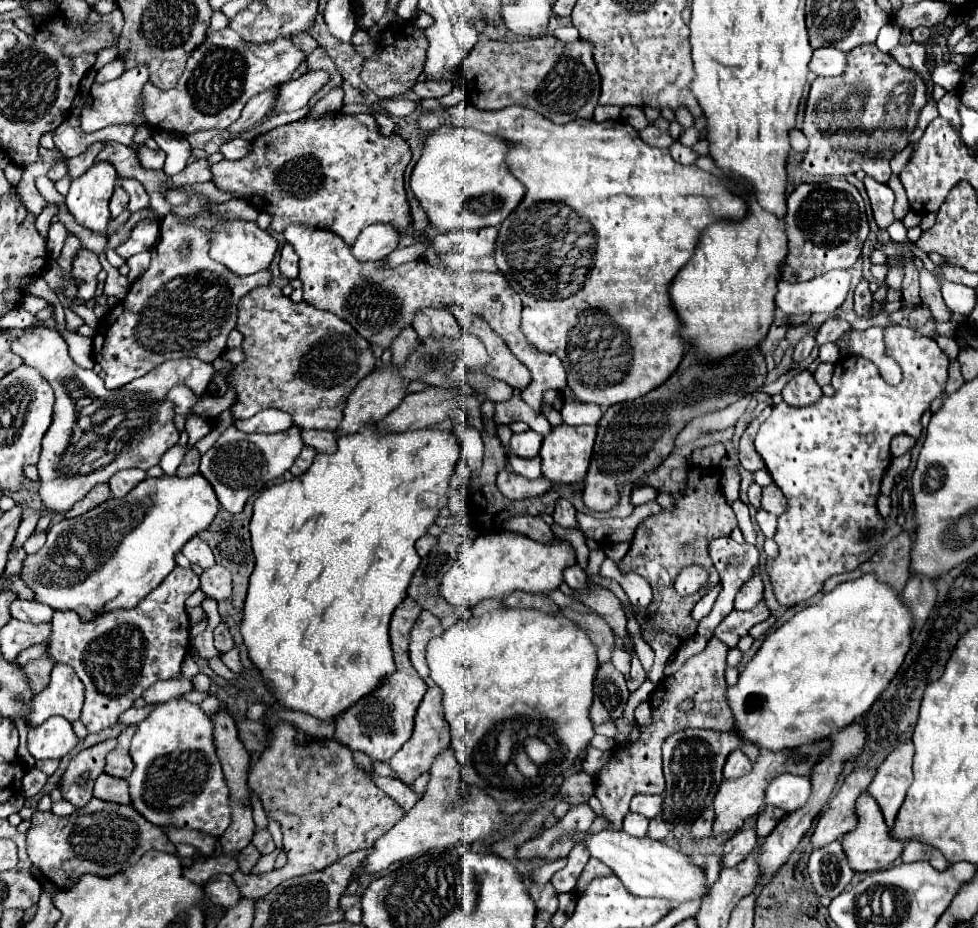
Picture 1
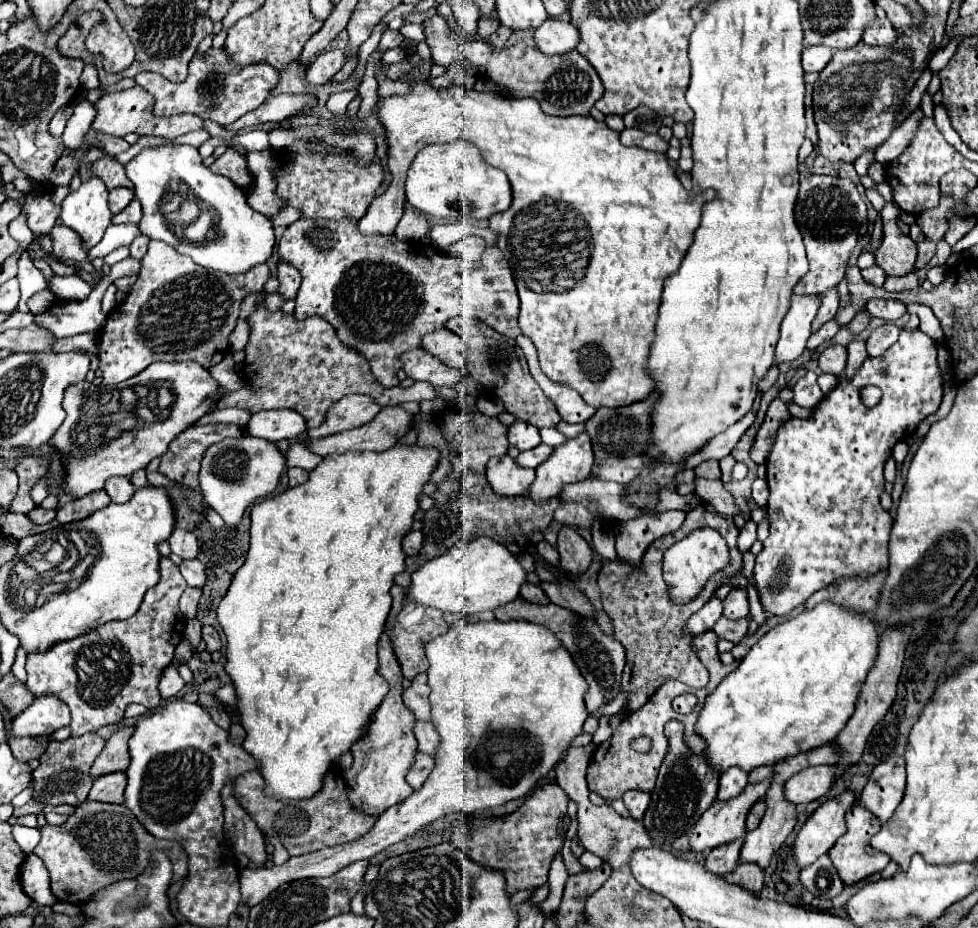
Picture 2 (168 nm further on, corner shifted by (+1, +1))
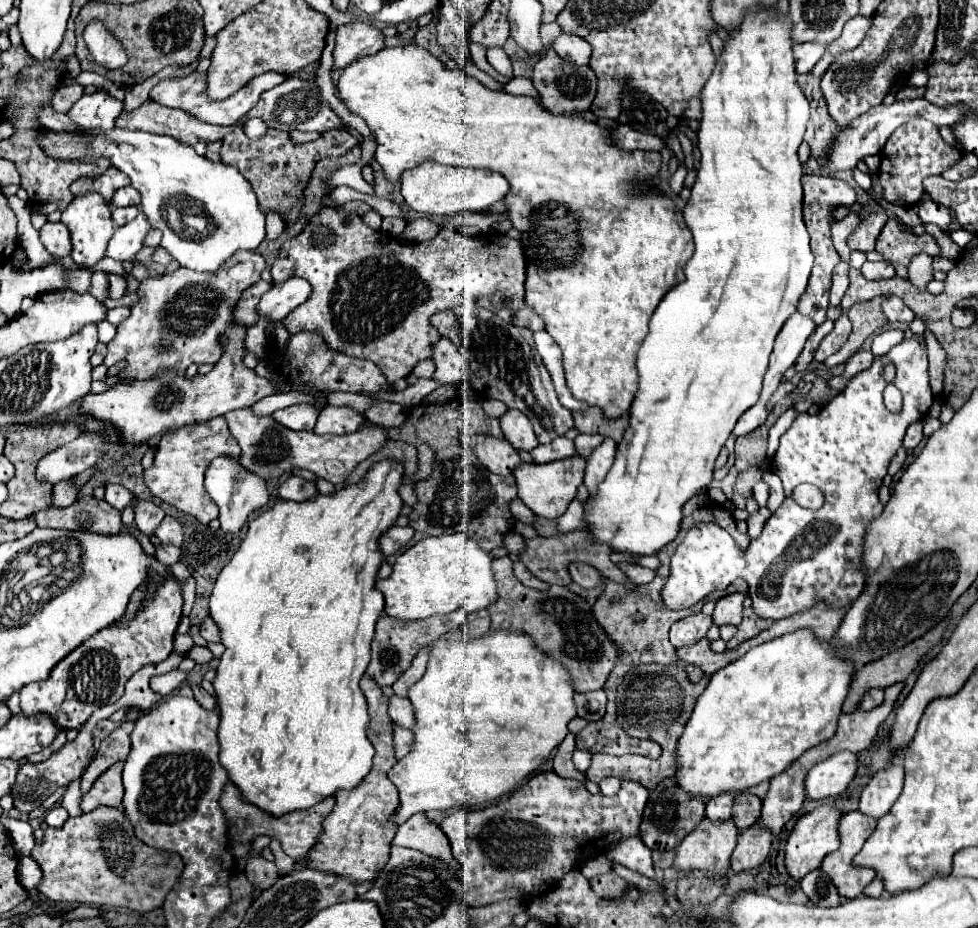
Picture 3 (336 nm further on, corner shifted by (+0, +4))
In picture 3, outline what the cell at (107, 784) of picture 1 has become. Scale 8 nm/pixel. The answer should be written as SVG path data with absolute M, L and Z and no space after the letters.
M118 761L114 763L114 767L110 767L110 771L106 771L106 775L100 775L100 779L92 785L92 789L80 801L80 809L84 813L90 813L102 805L106 807L122 805L122 795L124 795L122 767L124 767L124 761Z

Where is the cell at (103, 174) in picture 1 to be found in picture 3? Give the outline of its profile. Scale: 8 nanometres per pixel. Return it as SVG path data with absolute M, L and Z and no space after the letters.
M90 193L90 195L82 195L82 197L76 197L70 207L62 213L62 219L60 219L66 229L70 231L70 241L72 241L72 261L78 265L78 267L92 267L96 265L100 259L104 259L104 251L106 251L106 245L114 233L114 221L110 217L110 203L106 203L98 193Z

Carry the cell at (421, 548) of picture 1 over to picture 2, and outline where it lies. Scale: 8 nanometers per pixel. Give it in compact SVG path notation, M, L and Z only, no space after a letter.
M409 532L409 536L405 536L403 548L405 548L407 556L415 556L415 554L419 554L421 546L423 546L423 534L421 534L421 532Z

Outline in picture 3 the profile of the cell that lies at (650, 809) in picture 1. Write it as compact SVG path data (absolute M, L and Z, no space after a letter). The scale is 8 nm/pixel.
M546 771L534 775L506 801L482 809L458 809L452 815L444 817L440 827L450 839L454 857L462 865L462 875L468 889L468 903L472 907L480 907L510 897L542 895L568 871L578 869L592 855L600 853L612 843L638 835L646 801L648 791L636 781L622 781L622 787L614 797L604 797L602 793L588 793L584 783L580 781L564 779L554 771Z

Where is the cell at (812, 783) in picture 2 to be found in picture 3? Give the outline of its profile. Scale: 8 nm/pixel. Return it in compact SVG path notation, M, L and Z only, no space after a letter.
M838 751L826 761L818 763L806 775L806 795L810 799L836 797L846 791L850 781L856 777L858 755L852 751Z

